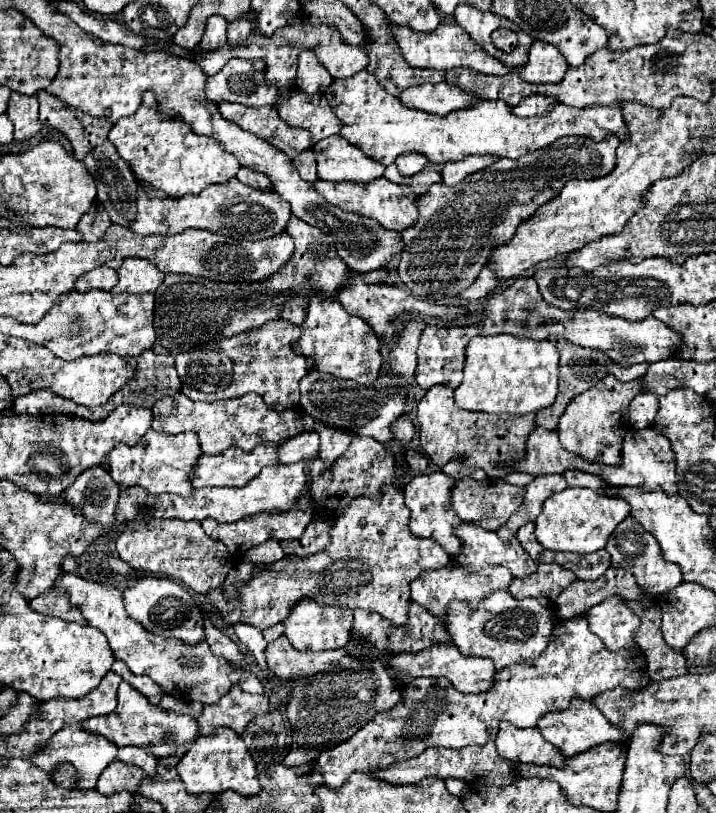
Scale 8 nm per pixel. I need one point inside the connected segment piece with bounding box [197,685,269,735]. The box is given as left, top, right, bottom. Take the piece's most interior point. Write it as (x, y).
(237, 708)

